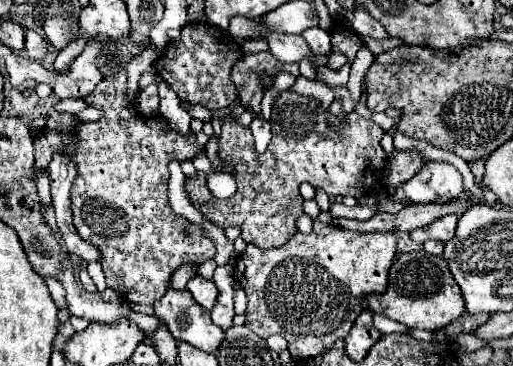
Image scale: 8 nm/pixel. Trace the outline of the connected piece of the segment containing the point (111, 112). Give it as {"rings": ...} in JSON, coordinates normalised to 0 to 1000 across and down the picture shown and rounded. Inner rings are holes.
{"rings":[[[226,183],[222,199],[203,205],[199,221],[187,232],[183,254],[164,265],[164,281],[175,292],[195,298],[203,314],[195,331],[183,336],[152,336],[140,363],[109,363],[82,352],[66,369],[66,478],[78,467],[94,467],[94,445],[101,418],[121,413],[129,418],[140,445],[148,451],[148,489],[140,505],[140,593],[152,642],[195,675],[199,686],[199,735],[211,768],[211,784],[230,795],[246,822],[257,828],[288,828],[296,833],[312,817],[327,779],[331,751],[339,735],[361,719],[390,724],[405,708],[417,708],[421,675],[402,648],[394,620],[374,615],[366,598],[343,587],[327,555],[327,445],[331,440],[359,440],[355,423],[390,423],[398,402],[386,396],[382,363],[370,352],[366,369],[347,363],[327,342],[316,314],[277,314],[261,303],[246,270],[246,189]]]}

